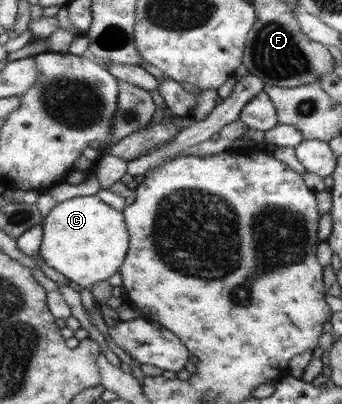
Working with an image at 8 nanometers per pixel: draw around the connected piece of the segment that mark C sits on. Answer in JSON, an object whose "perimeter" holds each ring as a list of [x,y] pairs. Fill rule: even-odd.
{"perimeter":[[[96,195],[77,196],[57,203],[43,218],[39,254],[47,266],[90,291],[98,281],[118,272],[129,251],[129,231],[123,213],[108,207]]]}

